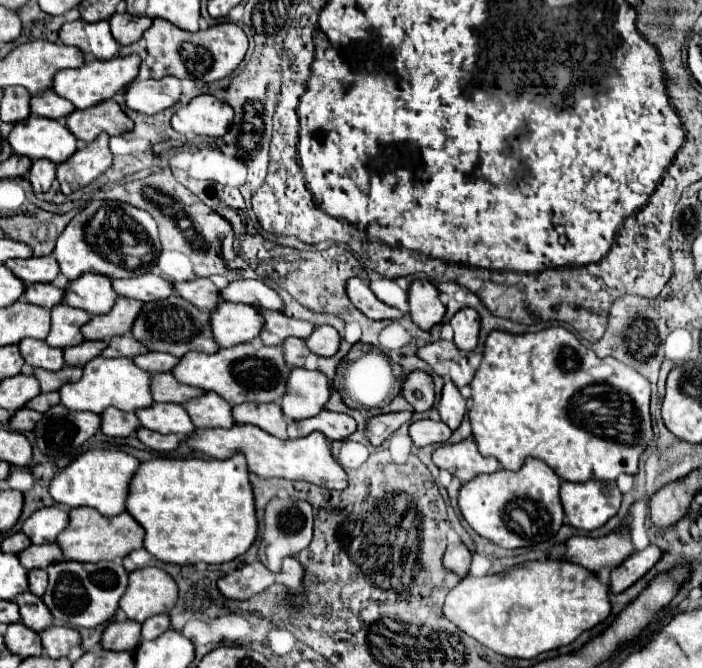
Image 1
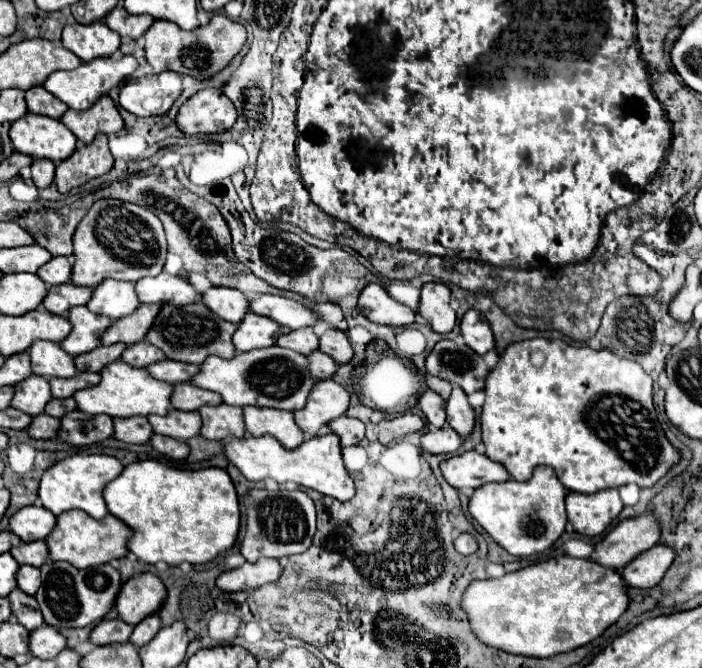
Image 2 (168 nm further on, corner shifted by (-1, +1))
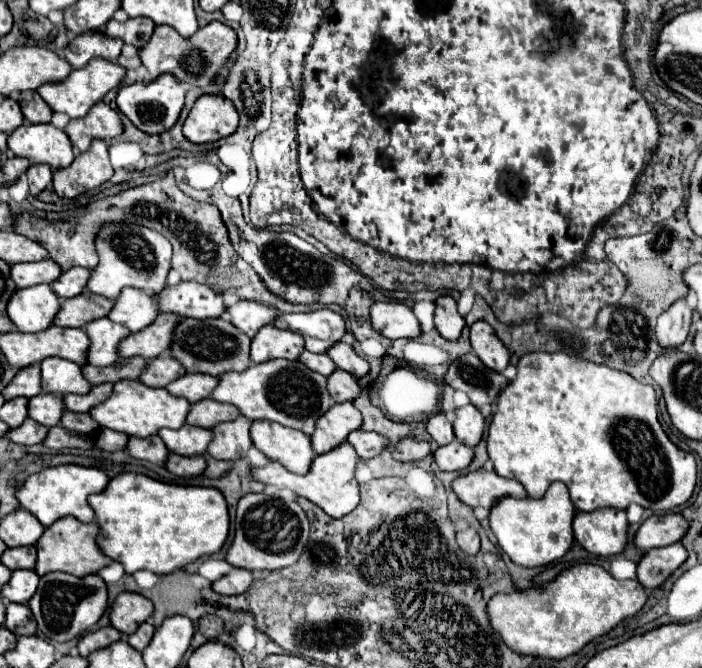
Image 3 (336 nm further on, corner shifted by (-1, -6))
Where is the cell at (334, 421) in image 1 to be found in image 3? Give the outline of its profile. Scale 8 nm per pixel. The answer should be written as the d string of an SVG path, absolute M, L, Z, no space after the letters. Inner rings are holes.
M354 430L348 436L348 442L356 448L360 458L364 458L364 460L374 458L374 456L382 454L386 448L390 448L390 440L386 436L376 434L376 432L366 432L366 430Z

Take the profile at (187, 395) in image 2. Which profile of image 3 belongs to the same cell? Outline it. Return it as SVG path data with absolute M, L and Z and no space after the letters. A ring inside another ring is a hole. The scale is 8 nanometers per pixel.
M202 400L202 402L196 402L192 404L192 410L186 418L186 422L190 426L200 426L200 428L214 428L216 424L220 422L228 422L228 420L236 420L240 416L240 410L232 404L222 404L222 402L216 402L216 400Z

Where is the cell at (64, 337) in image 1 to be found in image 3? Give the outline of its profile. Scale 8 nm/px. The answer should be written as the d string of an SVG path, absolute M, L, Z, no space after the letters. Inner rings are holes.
M100 318L94 320L92 324L86 326L86 334L90 336L90 350L88 350L88 364L92 366L108 366L108 364L116 364L116 360L120 360L118 354L118 344L130 336L128 328L114 324L108 318Z

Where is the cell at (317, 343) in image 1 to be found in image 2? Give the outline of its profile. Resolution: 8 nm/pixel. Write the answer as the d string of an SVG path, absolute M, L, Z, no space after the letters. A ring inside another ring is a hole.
M328 329L322 337L320 337L320 347L322 353L330 355L336 363L348 363L352 359L352 347L350 341L346 337L344 331L340 329Z

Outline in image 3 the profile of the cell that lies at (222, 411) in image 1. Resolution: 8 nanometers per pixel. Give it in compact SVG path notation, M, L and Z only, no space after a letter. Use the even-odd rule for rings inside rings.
M240 416L232 422L222 422L212 428L214 440L208 446L208 454L216 460L238 460L244 458L248 448L252 446L250 440L250 420L246 416Z

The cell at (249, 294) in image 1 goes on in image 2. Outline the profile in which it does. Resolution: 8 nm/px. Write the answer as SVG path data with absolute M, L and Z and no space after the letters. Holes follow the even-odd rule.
M264 293L258 299L250 301L250 311L258 315L266 315L274 319L280 325L286 325L290 329L300 329L300 327L314 327L316 325L316 315L300 305L298 301L286 299L282 295L270 295Z

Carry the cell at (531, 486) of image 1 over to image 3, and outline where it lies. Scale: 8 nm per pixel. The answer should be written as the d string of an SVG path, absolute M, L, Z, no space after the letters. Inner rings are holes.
M554 482L546 496L540 500L534 498L504 498L490 510L490 528L498 538L498 546L510 556L510 560L524 568L546 566L558 558L562 558L572 542L572 520L576 516L576 508L570 500L568 488L562 482Z

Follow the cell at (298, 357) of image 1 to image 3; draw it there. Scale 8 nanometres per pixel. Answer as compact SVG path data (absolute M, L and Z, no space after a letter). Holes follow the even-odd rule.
M334 370L328 378L328 392L330 392L330 396L334 398L336 404L354 402L360 396L358 378L344 372L344 370Z

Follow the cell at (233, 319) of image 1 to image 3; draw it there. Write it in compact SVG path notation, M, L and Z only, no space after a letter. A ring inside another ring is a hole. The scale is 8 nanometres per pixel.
M264 326L252 340L250 358L254 364L276 358L298 360L302 350L304 350L304 338L300 334L290 330L280 330L276 326Z

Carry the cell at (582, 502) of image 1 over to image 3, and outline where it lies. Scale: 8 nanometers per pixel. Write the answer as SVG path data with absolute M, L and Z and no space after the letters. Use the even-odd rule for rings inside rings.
M600 508L596 512L580 512L574 518L576 542L596 556L616 556L628 544L628 518L624 510Z

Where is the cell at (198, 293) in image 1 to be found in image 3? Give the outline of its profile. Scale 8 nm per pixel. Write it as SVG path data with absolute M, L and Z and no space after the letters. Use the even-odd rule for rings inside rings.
M240 300L238 304L230 306L226 310L226 320L230 320L236 328L240 328L246 336L256 336L256 332L262 326L272 324L276 320L278 310L274 306L262 304L262 302L250 302L250 300Z

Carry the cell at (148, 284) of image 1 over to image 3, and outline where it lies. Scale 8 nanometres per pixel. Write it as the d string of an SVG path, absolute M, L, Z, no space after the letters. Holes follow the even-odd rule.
M182 282L176 288L166 286L160 294L160 308L162 312L174 312L184 318L220 318L226 312L222 296L198 282Z

